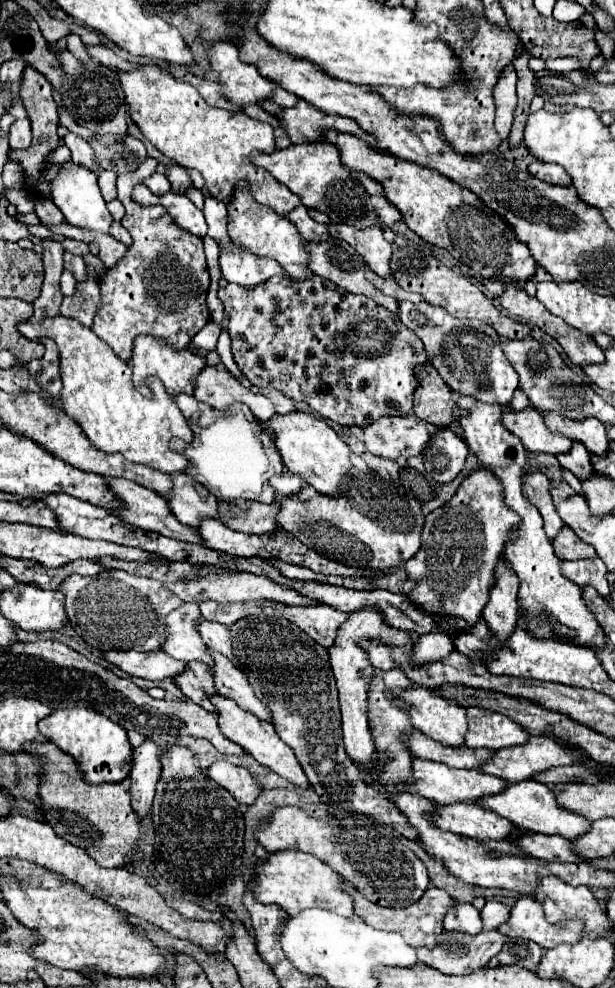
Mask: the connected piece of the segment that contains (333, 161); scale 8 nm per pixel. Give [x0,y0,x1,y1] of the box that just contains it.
[250,143,402,229]

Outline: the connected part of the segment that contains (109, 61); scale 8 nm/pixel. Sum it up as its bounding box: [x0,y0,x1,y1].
[84,45,122,69]

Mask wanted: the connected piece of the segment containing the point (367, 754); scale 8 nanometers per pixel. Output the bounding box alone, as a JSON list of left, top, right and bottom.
[328,609,398,773]

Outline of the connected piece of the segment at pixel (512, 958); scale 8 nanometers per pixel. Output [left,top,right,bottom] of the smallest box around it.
[488,939,542,971]

